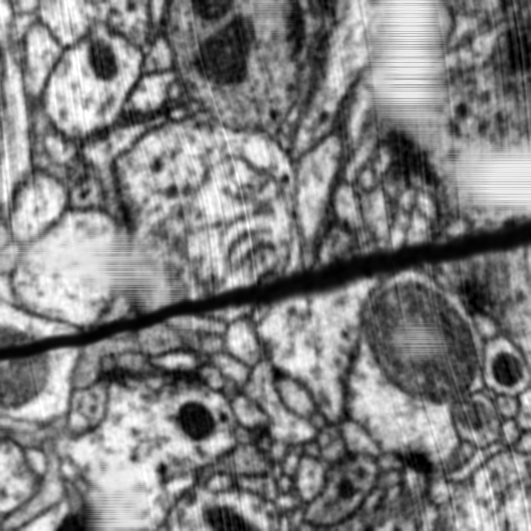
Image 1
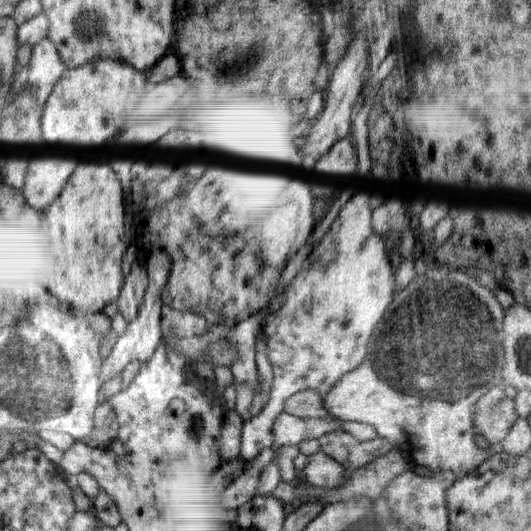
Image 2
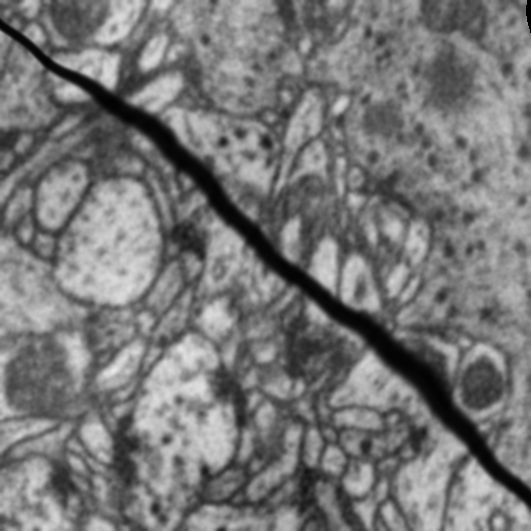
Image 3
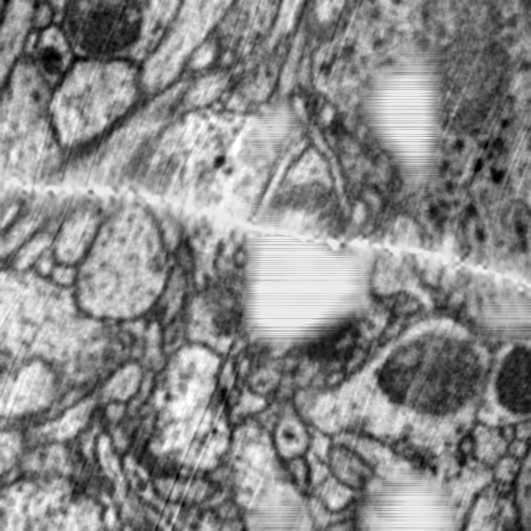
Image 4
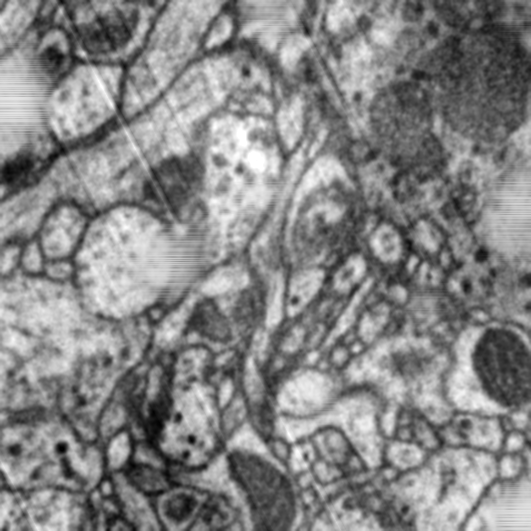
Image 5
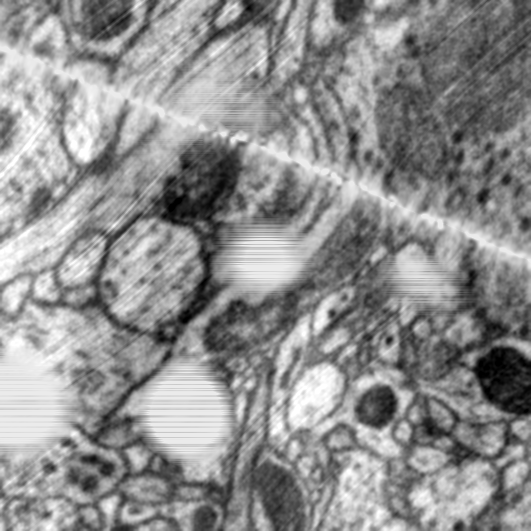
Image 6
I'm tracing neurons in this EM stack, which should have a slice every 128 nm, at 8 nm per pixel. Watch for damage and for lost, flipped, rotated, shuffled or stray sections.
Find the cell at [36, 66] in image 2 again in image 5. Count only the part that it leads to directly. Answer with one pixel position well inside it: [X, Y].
[54, 57]

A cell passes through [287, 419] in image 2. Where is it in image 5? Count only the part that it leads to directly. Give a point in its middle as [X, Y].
[404, 456]

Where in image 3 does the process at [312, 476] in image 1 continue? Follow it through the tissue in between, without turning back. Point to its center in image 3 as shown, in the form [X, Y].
[359, 477]

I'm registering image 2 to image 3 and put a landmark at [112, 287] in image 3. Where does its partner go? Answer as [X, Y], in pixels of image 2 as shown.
[100, 289]

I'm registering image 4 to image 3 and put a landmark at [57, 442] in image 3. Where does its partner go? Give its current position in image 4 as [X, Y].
[66, 453]

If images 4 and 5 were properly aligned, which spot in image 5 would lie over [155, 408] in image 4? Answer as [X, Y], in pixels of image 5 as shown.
[148, 407]

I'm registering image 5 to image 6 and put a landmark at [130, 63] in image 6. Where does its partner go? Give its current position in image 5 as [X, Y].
[135, 73]

